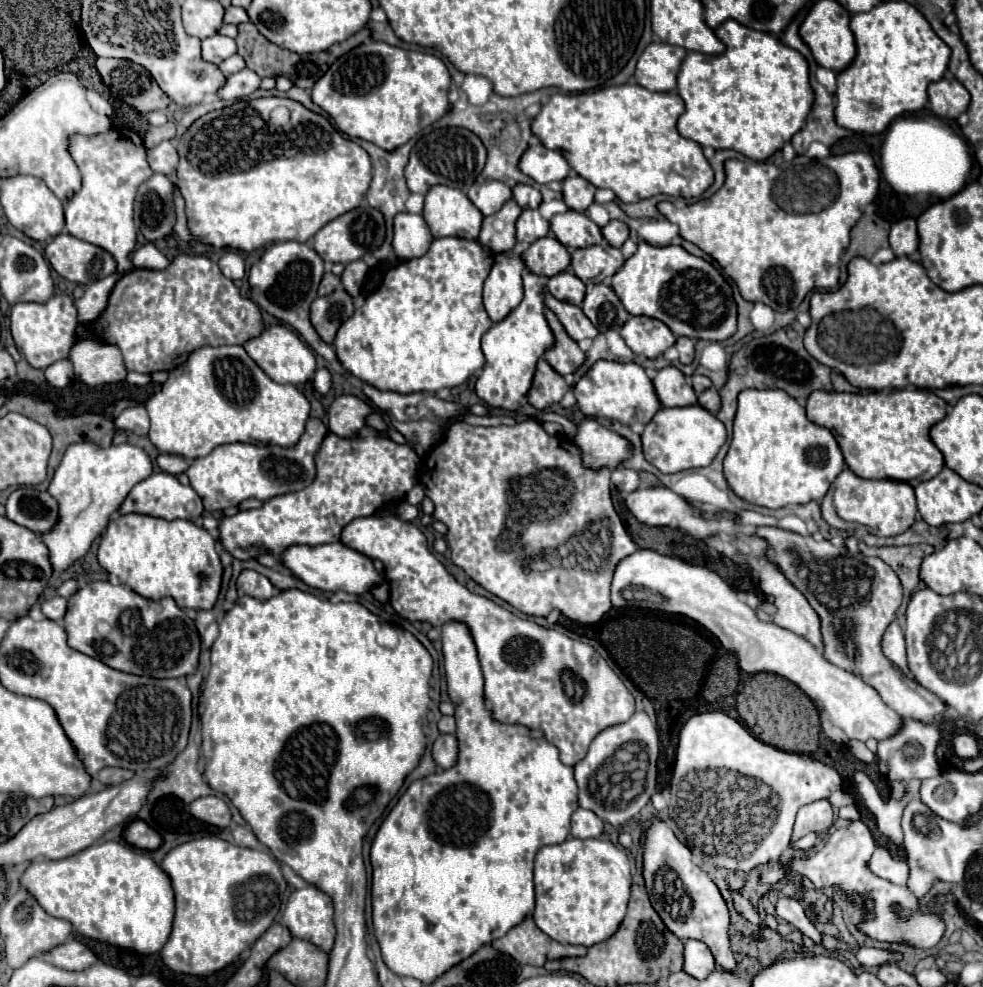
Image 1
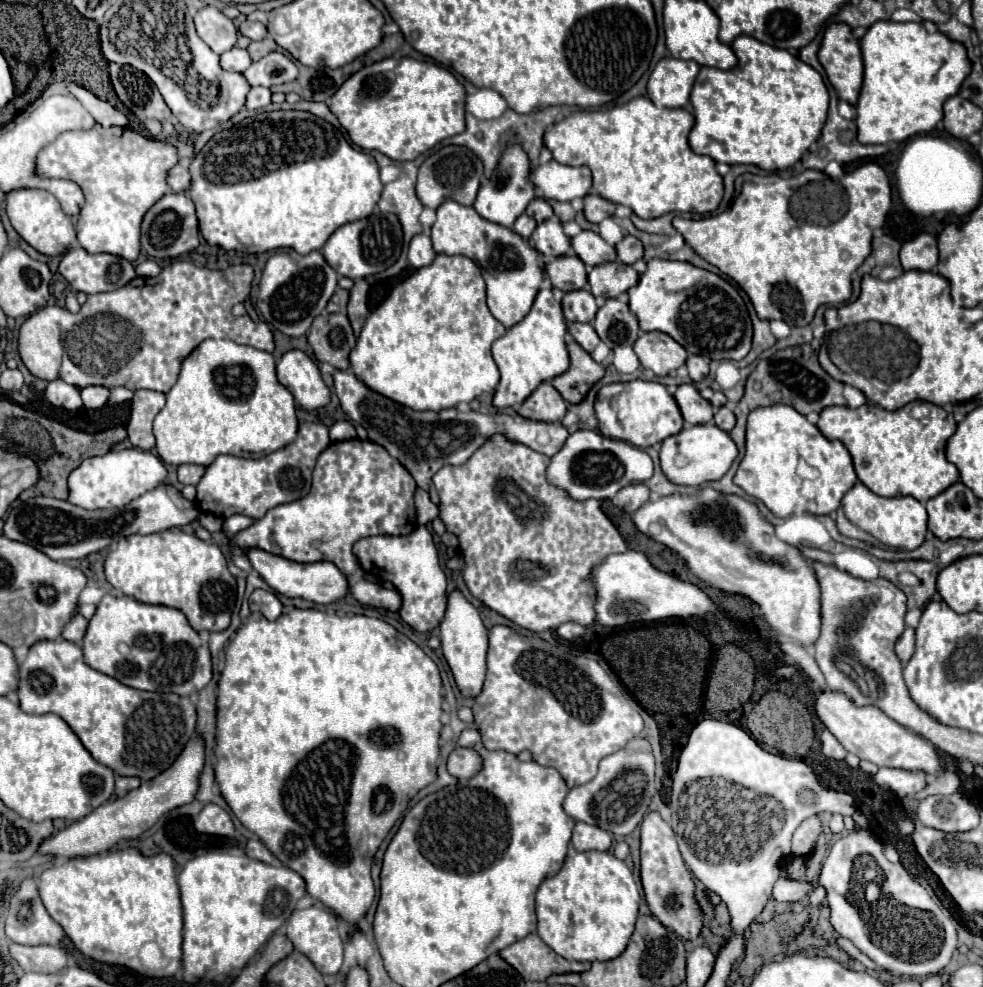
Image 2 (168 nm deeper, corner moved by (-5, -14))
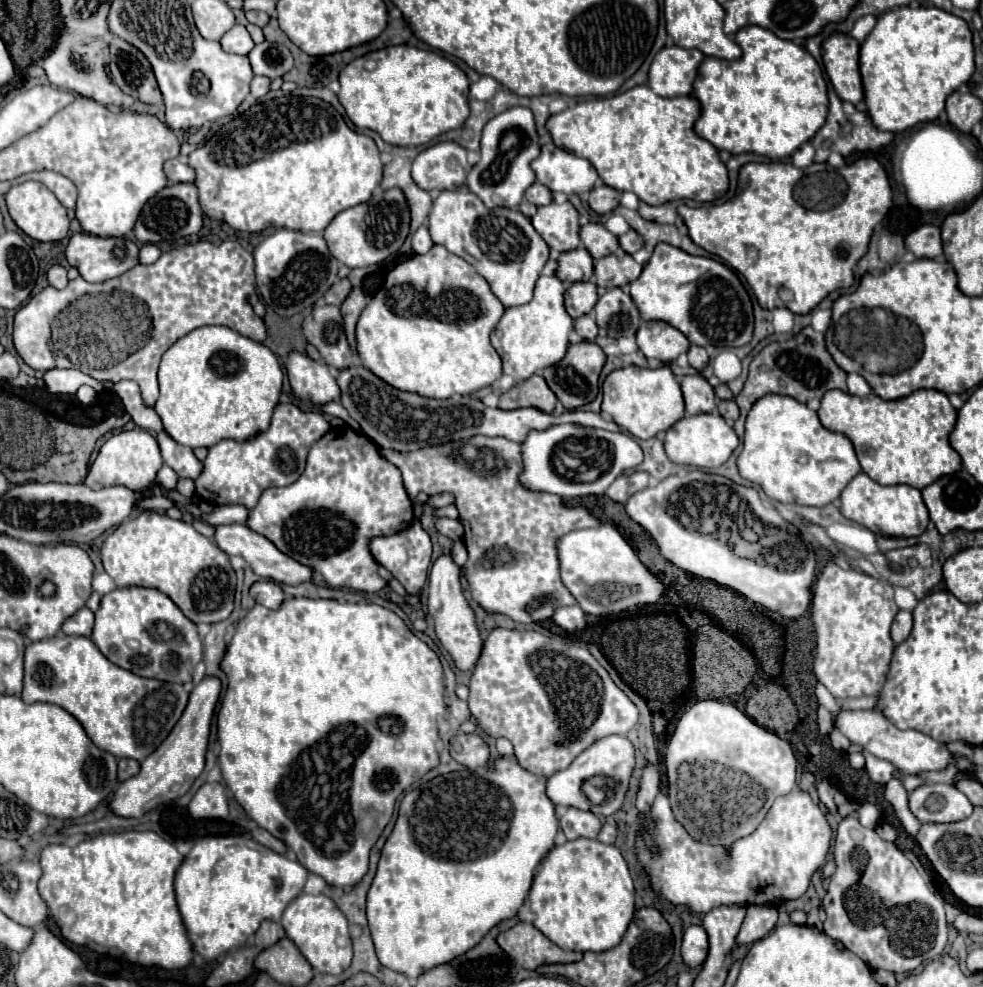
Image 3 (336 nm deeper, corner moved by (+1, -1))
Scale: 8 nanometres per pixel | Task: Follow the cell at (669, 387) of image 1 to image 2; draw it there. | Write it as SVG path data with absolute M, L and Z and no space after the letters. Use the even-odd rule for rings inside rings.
M680 384L674 392L674 400L686 424L706 424L714 416L714 408L704 400L692 384Z

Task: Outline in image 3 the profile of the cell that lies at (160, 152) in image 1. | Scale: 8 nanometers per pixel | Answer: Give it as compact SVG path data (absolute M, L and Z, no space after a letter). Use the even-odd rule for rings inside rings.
M170 159L164 163L164 173L170 183L194 183L194 169L182 159Z

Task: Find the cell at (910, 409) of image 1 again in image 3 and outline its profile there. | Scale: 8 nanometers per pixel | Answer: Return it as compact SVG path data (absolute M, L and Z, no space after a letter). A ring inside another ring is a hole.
M922 389L904 399L884 401L874 393L856 397L856 395L844 393L844 391L828 391L822 397L818 417L820 417L820 423L828 431L842 433L854 443L862 471L880 485L904 483L904 485L910 485L916 489L924 489L930 483L934 483L936 479L940 479L942 475L952 475L954 471L958 471L962 467L960 455L952 449L952 445L948 441L948 437L956 425L956 409L950 405L946 393Z

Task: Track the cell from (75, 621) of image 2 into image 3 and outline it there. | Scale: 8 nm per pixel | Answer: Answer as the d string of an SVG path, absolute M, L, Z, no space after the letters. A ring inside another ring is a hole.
M82 607L76 615L72 615L70 619L66 619L66 623L62 625L62 631L66 635L90 637L92 629L94 629L94 613L88 607Z

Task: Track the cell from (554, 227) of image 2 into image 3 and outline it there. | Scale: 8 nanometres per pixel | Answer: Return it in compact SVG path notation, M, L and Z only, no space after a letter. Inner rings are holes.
M570 201L538 207L532 225L550 249L564 253L580 247L580 215Z

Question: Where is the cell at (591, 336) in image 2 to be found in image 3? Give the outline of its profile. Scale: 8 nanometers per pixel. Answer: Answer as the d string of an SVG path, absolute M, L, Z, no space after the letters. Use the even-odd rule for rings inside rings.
M582 315L576 319L576 333L584 339L584 341L594 341L598 335L598 325L594 321L592 315Z

